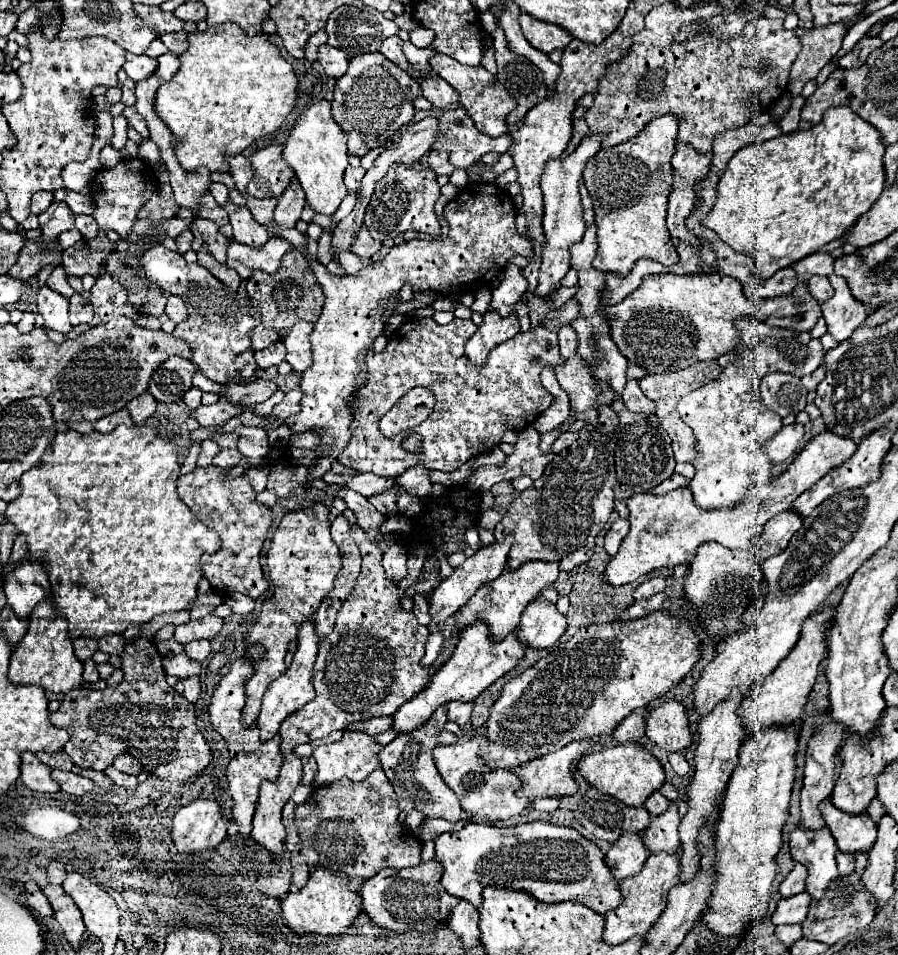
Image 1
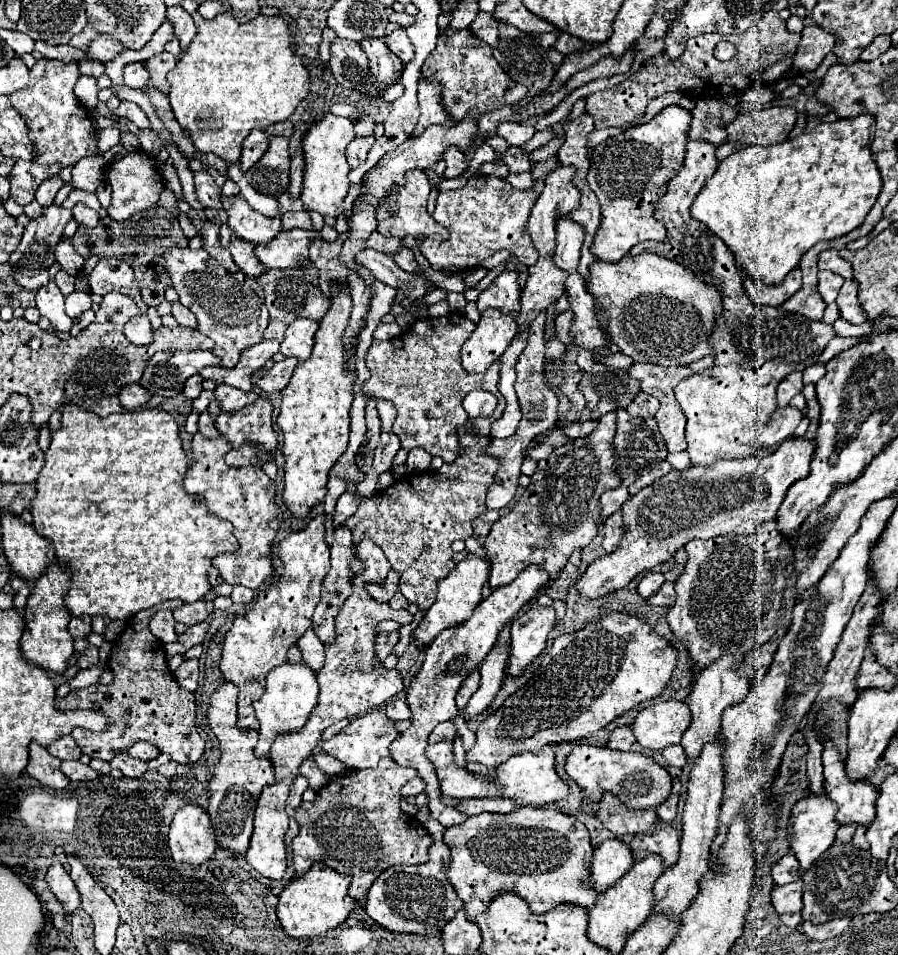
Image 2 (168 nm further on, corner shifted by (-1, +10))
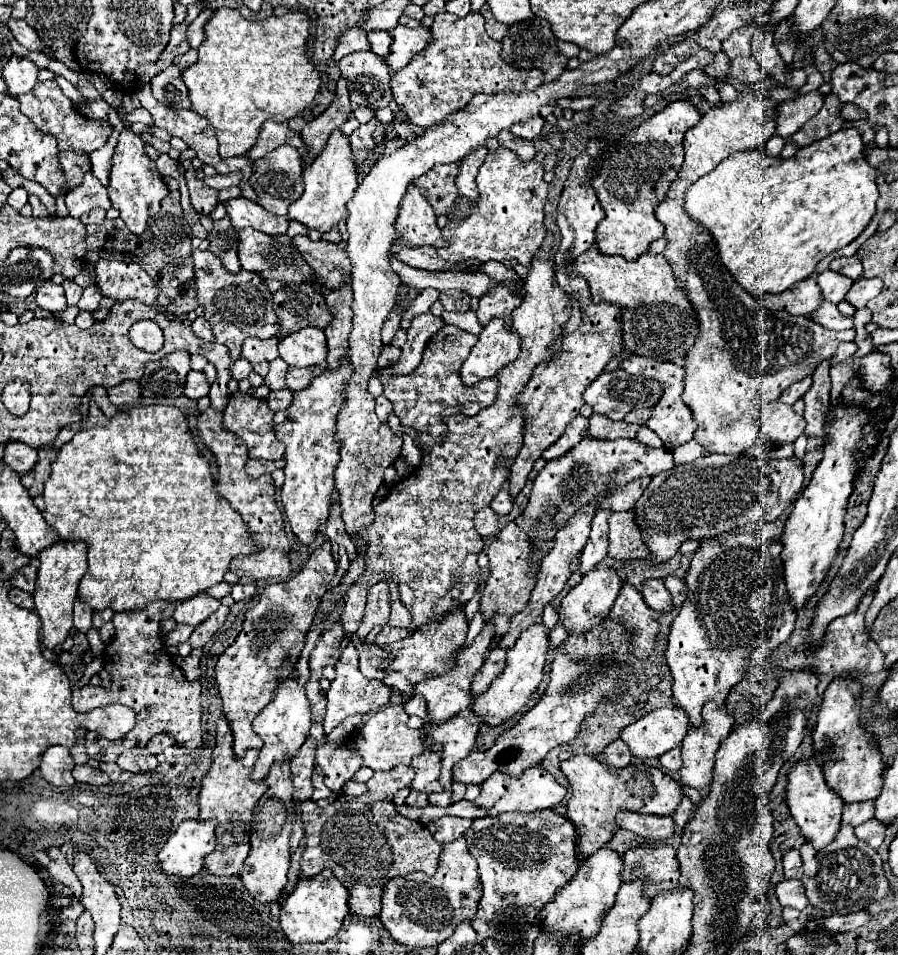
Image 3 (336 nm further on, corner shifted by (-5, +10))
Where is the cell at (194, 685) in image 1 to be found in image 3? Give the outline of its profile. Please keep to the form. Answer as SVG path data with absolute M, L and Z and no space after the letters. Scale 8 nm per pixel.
M193 649L181 663L181 669L189 681L199 679L199 659L201 659L201 649Z

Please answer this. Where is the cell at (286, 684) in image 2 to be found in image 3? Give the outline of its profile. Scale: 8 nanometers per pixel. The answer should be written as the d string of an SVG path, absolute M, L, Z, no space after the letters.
M295 679L281 681L277 685L273 701L267 705L267 709L263 709L263 713L259 713L259 717L253 719L253 731L263 739L263 747L253 765L251 779L255 779L255 781L265 779L269 775L269 769L273 763L283 763L287 759L297 757L299 747L303 745L303 741L309 735L309 727L311 727L311 705L307 701L303 685Z

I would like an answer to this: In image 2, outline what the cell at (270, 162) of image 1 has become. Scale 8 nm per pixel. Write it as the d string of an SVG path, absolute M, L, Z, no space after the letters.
M271 137L265 155L245 173L249 185L269 197L281 197L289 185L289 139Z

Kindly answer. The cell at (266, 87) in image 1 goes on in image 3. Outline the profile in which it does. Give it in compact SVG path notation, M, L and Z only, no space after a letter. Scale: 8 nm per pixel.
M219 7L213 17L207 21L205 25L205 41L203 45L199 47L199 61L195 65L191 65L189 69L183 71L183 81L189 89L189 97L191 97L191 103L193 103L193 111L199 113L201 117L205 117L215 129L217 129L217 139L219 139L219 157L221 159L229 159L229 157L237 157L237 155L243 155L245 151L249 151L255 143L257 143L257 135L261 131L261 125L267 121L267 119L275 119L279 123L285 123L289 119L293 119L295 115L299 115L307 105L311 105L311 101L315 99L315 95L319 93L319 87L321 87L321 77L315 69L315 65L309 61L307 57L307 41L309 41L309 15L303 13L303 11L289 11L285 13L283 17L269 17L269 19L263 19L263 21L247 21L237 9L229 9L229 7Z

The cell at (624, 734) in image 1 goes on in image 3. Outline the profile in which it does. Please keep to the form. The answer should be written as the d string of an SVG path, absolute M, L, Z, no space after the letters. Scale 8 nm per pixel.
M617 739L607 745L607 749L601 753L601 759L605 765L609 767L627 767L631 761L631 753L627 753L627 747L623 743L619 743Z

